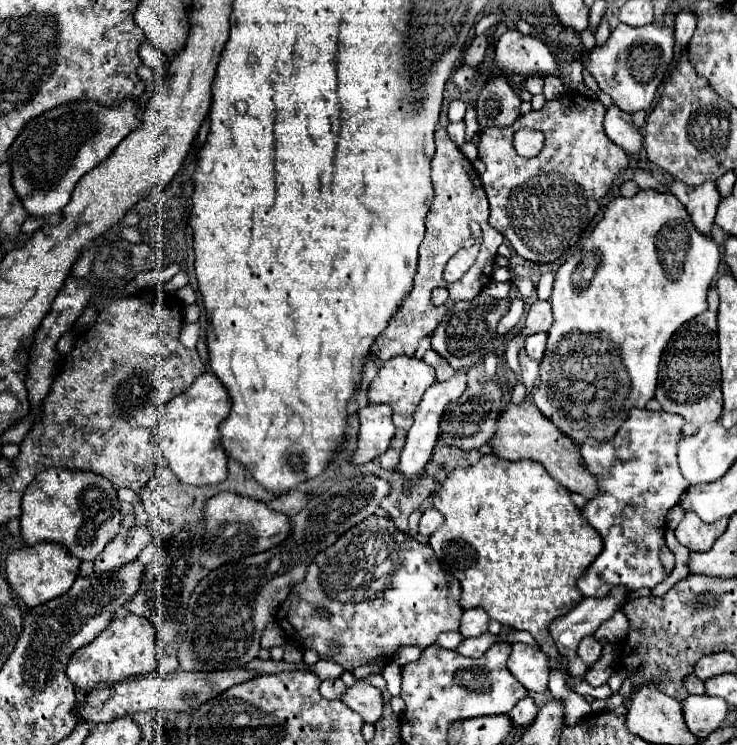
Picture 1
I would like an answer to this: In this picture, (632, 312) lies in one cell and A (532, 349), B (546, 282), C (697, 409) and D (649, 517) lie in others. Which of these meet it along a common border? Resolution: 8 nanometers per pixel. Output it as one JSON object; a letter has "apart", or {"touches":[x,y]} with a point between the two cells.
{"A":{"touches":[545,348]},"B":{"touches":[552,287]},"C":{"touches":[673,333]},"D":{"touches":[616,432]}}

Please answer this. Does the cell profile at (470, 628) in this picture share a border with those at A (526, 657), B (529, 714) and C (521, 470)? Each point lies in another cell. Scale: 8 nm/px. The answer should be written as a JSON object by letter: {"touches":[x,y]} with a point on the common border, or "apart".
{"A":"apart","B":"apart","C":{"touches":[479,608]}}

